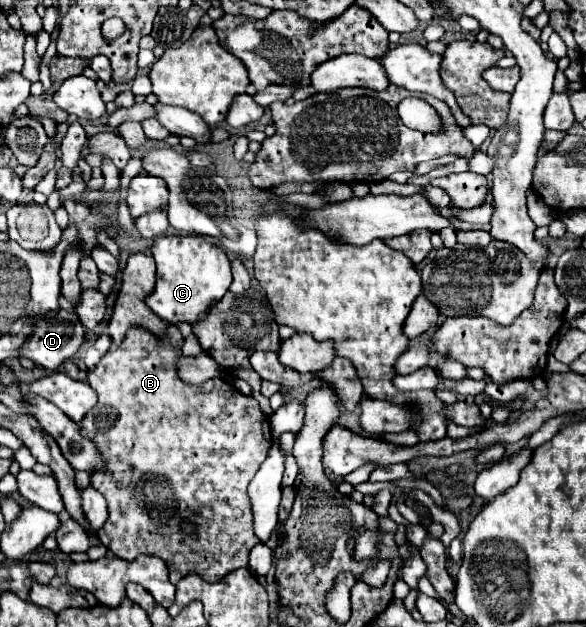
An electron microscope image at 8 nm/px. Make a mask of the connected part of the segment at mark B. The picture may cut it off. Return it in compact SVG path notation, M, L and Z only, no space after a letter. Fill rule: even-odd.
M132 327L126 333L126 339L116 349L110 349L100 359L100 363L92 371L86 373L88 385L98 393L98 403L86 413L86 417L80 423L80 429L82 429L82 435L86 435L94 441L94 445L98 447L98 451L102 451L102 457L108 463L108 469L104 473L94 473L94 477L92 477L92 487L106 497L108 513L110 513L108 523L102 529L98 529L96 535L98 535L100 543L104 547L108 547L120 559L134 561L138 555L160 557L164 563L168 563L170 581L174 585L190 573L198 573L208 583L218 583L228 571L248 567L248 553L258 543L258 537L254 535L254 523L252 523L252 503L248 497L248 483L252 481L260 463L266 459L268 449L272 447L272 433L268 429L268 417L260 411L258 401L242 395L232 383L226 383L224 379L218 379L218 377L210 379L202 385L184 383L178 377L178 357L180 357L180 353L176 349L168 349L164 345L158 345L158 337L152 335L148 329ZM182 519L194 519L194 523L200 525L198 535L194 535L194 539L186 539L186 535L182 535L182 533L178 535L178 521L182 521Z

